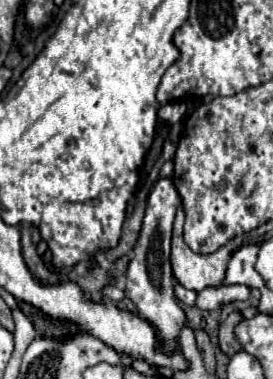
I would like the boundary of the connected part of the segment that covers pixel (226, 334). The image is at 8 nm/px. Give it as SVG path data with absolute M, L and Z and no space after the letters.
M229 314L227 320L219 326L219 348L221 348L227 356L233 356L233 354L237 354L237 352L241 350L237 338L235 338L235 332L233 332L235 324L241 322L241 320L243 320L241 314Z

